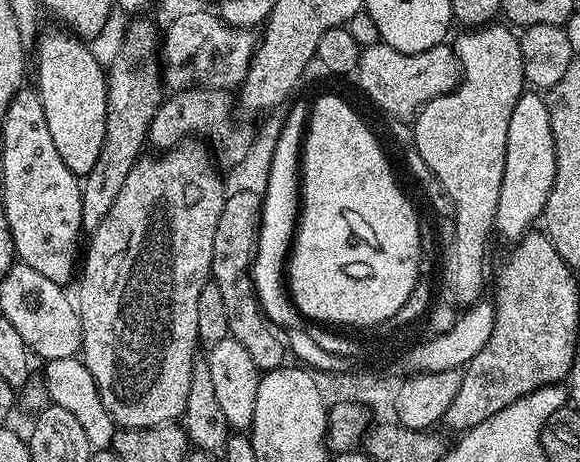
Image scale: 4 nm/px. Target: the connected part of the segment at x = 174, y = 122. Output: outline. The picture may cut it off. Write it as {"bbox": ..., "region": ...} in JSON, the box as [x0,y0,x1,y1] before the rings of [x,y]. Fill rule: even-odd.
{"bbox":[147,88,252,170],"region":[[[207,88],[181,89],[168,96],[161,100],[158,111],[148,128],[147,144],[151,148],[152,145],[156,148],[153,150],[173,149],[180,142],[189,140],[193,135],[199,135],[210,146],[215,160],[225,170],[227,170],[226,168],[232,169],[247,159],[248,152],[252,149],[251,131],[248,129],[231,129],[228,126],[227,111],[220,109],[219,103],[212,98],[215,96]],[[196,133],[201,133],[201,135]]]}

